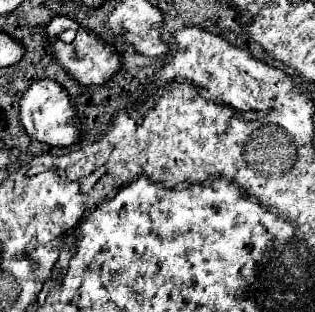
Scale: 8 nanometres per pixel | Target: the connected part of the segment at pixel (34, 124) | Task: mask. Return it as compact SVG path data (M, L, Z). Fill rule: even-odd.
M51 79L33 83L27 89L27 93L21 97L19 105L21 105L21 113L19 113L21 123L27 131L27 135L31 135L33 139L53 145L53 147L69 147L81 139L83 123L79 119L75 105L69 101L69 93L59 83L55 83Z

